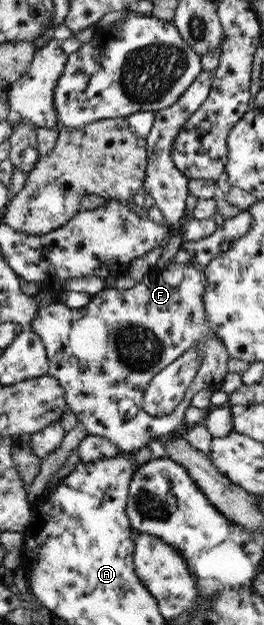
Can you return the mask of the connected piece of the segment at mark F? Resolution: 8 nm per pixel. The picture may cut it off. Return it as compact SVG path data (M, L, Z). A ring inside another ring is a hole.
M170 263L164 271L156 269L128 289L105 288L93 295L84 308L68 308L61 299L52 304L38 306L36 318L29 328L40 336L48 356L48 375L58 380L65 395L66 411L72 412L88 435L104 438L120 453L131 455L147 446L154 437L171 433L185 423L186 410L192 398L202 389L216 391L228 374L229 354L210 329L206 307L206 269L198 263ZM186 350L202 350L202 361L194 380L176 409L166 416L151 416L142 409L143 395L148 383L163 368L180 358Z

